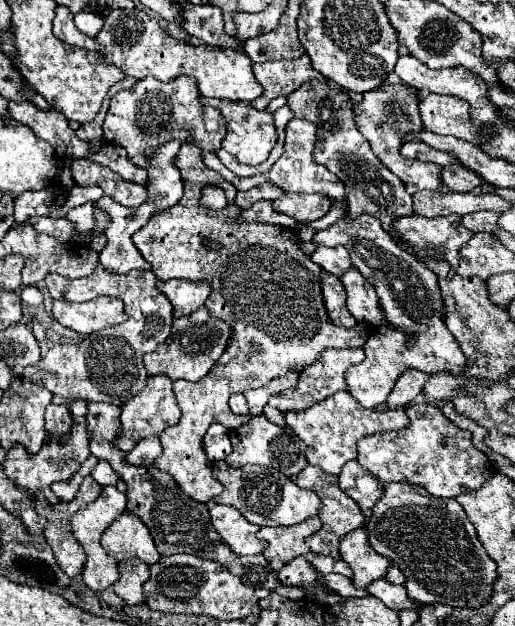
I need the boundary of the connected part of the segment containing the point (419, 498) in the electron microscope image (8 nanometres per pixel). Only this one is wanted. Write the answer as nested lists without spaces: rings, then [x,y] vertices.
[[[387,483],[385,495],[375,503],[371,519],[365,529],[369,531],[369,541],[377,553],[389,557],[403,571],[407,579],[407,595],[415,605],[423,603],[443,603],[449,607],[479,607],[491,595],[495,581],[495,561],[487,557],[485,549],[479,545],[473,523],[455,499],[433,497],[421,485],[409,483]]]

